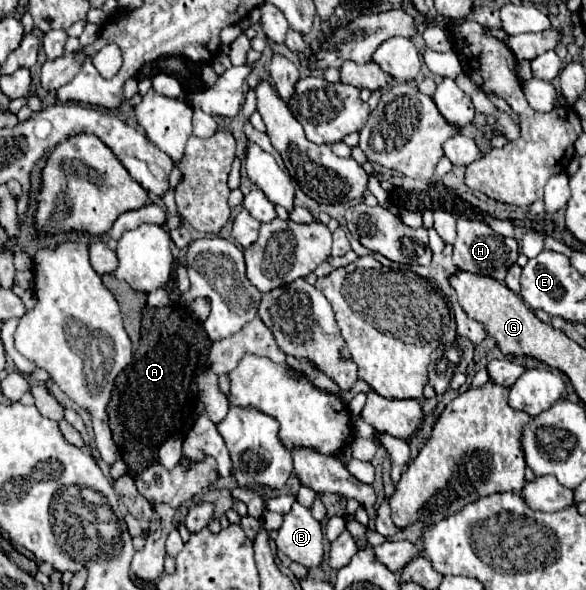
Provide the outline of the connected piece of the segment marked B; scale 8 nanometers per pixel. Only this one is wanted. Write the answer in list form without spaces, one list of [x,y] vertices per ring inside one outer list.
[[[294,502],[292,510],[284,514],[284,522],[276,536],[276,546],[290,560],[300,562],[306,568],[316,568],[322,562],[322,526],[312,516],[310,508]]]

